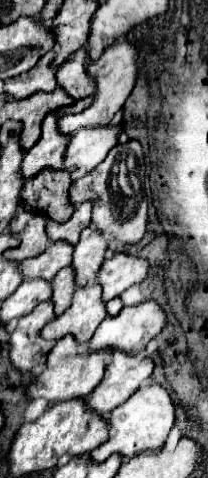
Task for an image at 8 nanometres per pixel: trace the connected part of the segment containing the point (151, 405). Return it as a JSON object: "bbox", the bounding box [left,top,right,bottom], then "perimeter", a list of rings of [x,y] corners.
{"bbox":[89,386,175,462],"perimeter":[[[143,386],[139,388],[127,402],[117,406],[107,416],[109,426],[109,440],[103,442],[99,448],[89,452],[91,462],[105,462],[111,454],[119,454],[123,460],[129,460],[143,452],[155,452],[163,446],[171,426],[175,422],[175,404],[171,394],[161,386]]]}

